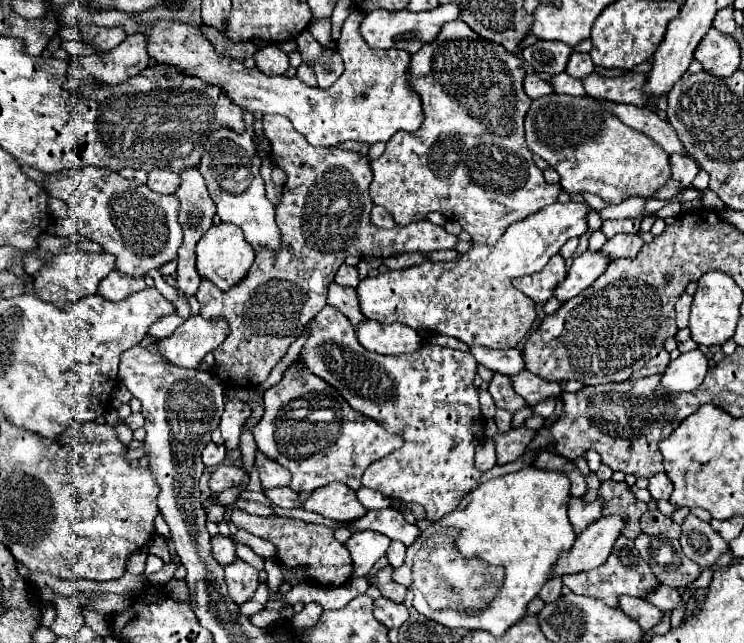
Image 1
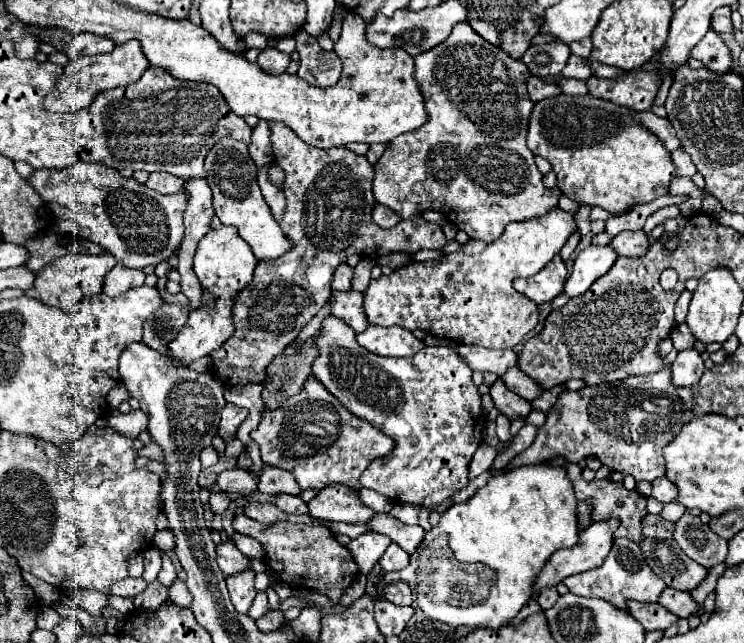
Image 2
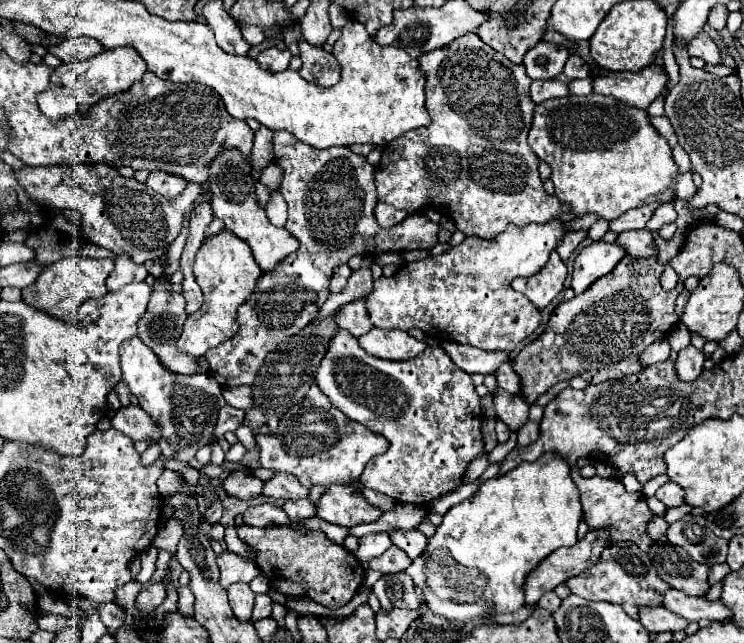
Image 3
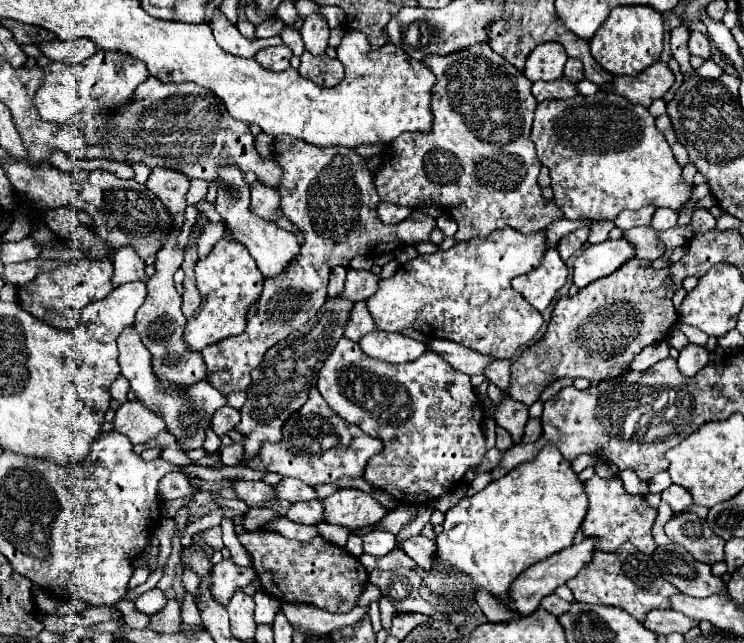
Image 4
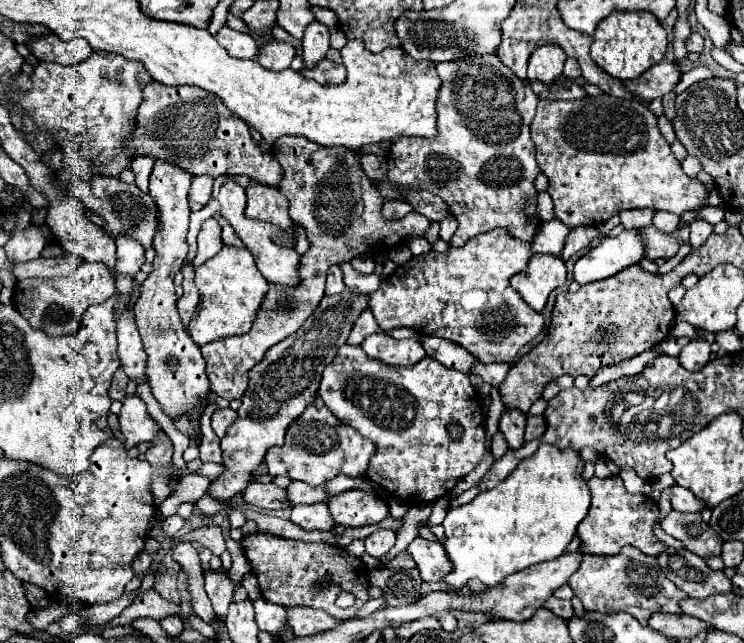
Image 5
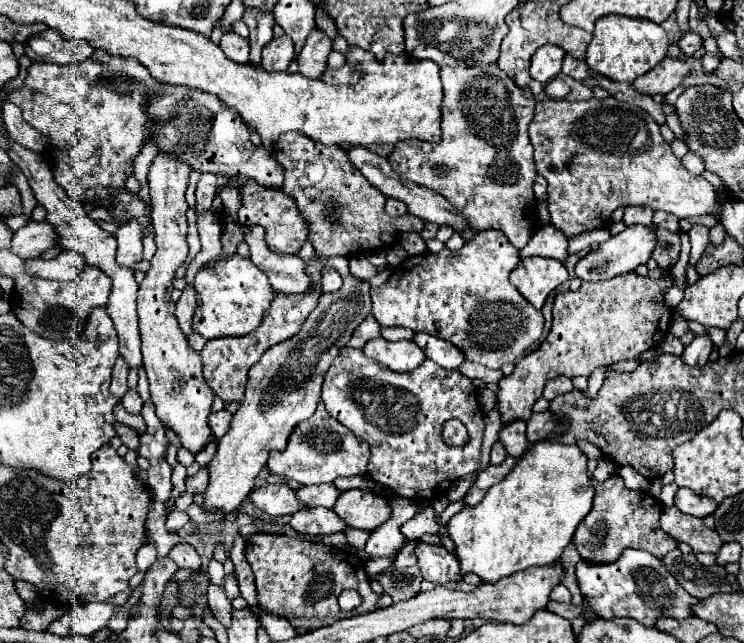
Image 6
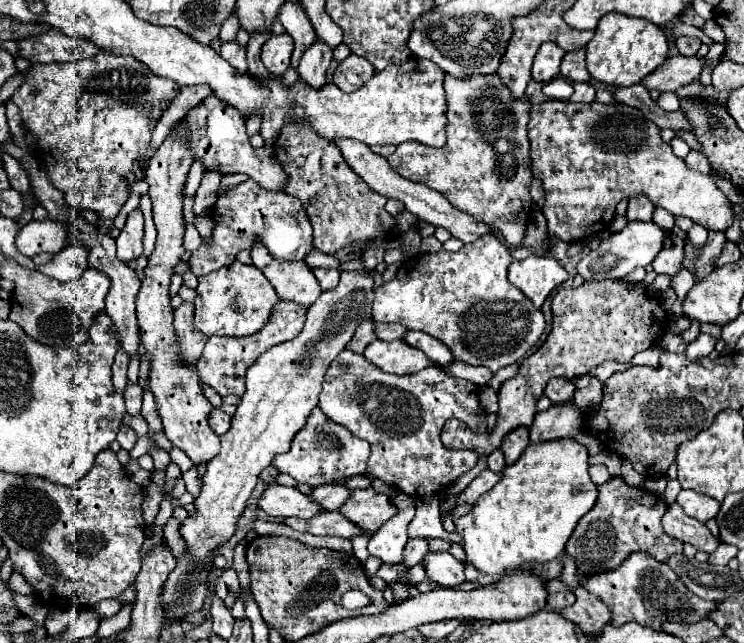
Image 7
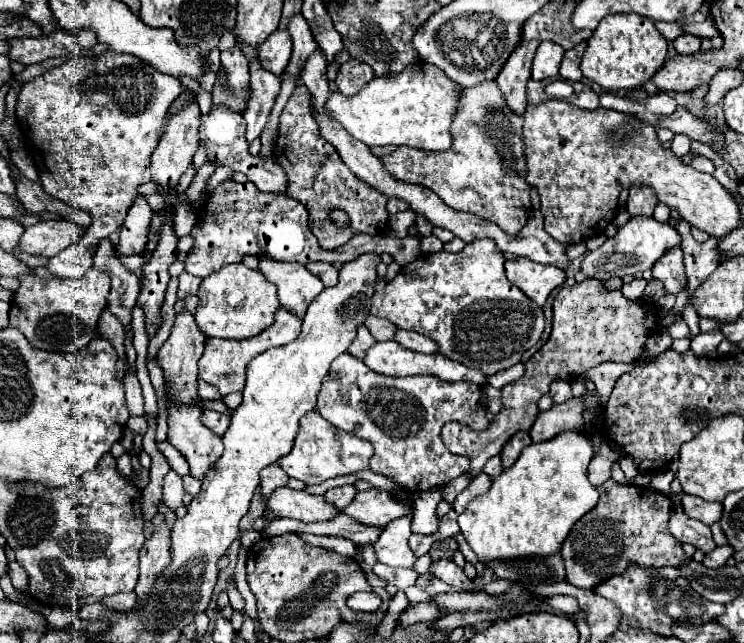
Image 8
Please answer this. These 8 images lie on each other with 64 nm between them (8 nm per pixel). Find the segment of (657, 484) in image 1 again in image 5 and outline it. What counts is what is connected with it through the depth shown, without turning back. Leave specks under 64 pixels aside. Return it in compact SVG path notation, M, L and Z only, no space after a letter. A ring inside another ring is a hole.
M672 486L670 500L672 500L672 508L678 512L702 512L704 508L708 508L708 504L696 500L696 496L692 496L692 492L688 492L682 486Z

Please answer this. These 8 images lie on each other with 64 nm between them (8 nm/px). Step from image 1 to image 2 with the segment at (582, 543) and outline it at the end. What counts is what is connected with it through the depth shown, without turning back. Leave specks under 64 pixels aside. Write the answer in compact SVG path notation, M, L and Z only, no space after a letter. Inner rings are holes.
M606 520L598 524L594 522L580 532L580 540L576 546L556 550L540 570L540 576L536 576L534 594L538 594L542 588L556 586L572 574L580 574L600 566L612 548L616 528L618 520Z

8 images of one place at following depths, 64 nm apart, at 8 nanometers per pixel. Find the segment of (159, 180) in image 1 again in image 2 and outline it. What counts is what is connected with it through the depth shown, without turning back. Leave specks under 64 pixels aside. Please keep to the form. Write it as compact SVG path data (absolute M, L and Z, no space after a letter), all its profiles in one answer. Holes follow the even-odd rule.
M152 172L150 178L146 180L146 186L150 190L156 190L160 194L176 194L184 188L184 180L176 178L172 174L164 174L164 172Z

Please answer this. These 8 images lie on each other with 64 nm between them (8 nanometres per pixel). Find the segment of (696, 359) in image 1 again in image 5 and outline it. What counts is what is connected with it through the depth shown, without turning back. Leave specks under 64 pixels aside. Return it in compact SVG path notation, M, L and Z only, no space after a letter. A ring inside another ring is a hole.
M692 340L690 344L686 344L678 356L680 364L686 370L702 370L706 366L706 362L710 360L710 344L706 340Z

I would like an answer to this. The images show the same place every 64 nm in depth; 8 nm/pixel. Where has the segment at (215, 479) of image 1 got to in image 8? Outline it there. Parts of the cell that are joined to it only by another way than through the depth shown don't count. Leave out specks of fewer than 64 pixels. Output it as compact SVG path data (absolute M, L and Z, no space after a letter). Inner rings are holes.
M276 488L276 492L268 500L268 508L276 516L294 518L300 522L324 522L338 516L342 510L326 504L324 496L312 496L306 492L298 492L292 488Z

